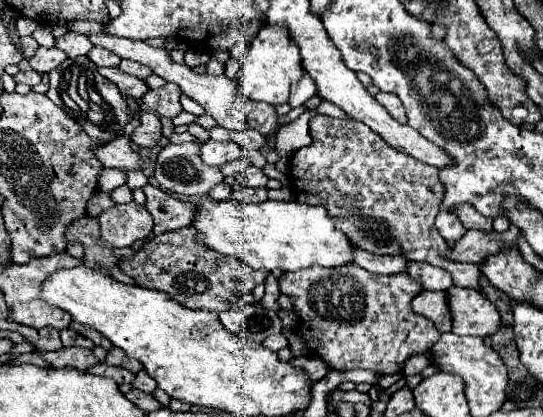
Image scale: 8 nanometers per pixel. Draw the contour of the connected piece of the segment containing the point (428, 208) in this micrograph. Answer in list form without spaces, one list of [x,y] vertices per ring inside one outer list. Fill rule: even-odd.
[[[315,114],[309,122],[309,130],[311,130],[313,142],[305,148],[299,148],[289,158],[297,202],[311,204],[311,206],[321,204],[327,210],[337,208],[335,214],[339,216],[335,216],[333,212],[329,214],[333,216],[335,226],[345,236],[349,236],[355,248],[363,248],[371,254],[405,256],[407,260],[427,262],[427,264],[447,270],[453,276],[455,286],[477,288],[477,280],[481,274],[479,268],[475,264],[447,260],[445,252],[449,252],[449,244],[443,240],[443,236],[439,236],[439,230],[435,228],[435,216],[443,200],[443,184],[439,182],[435,168],[431,168],[429,164],[423,164],[421,160],[415,160],[413,156],[407,156],[405,152],[391,148],[377,132],[371,132],[371,128],[367,128],[363,122],[355,122],[353,118],[337,120],[331,116]]]

